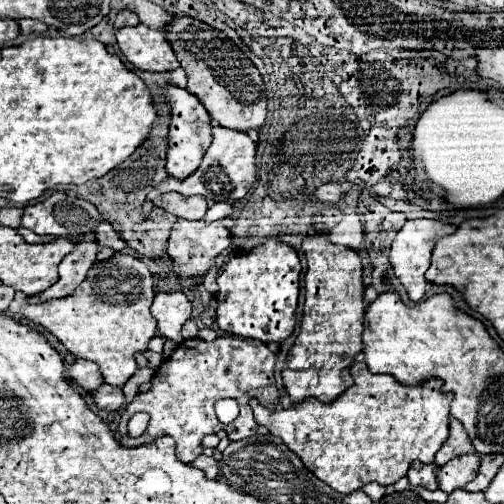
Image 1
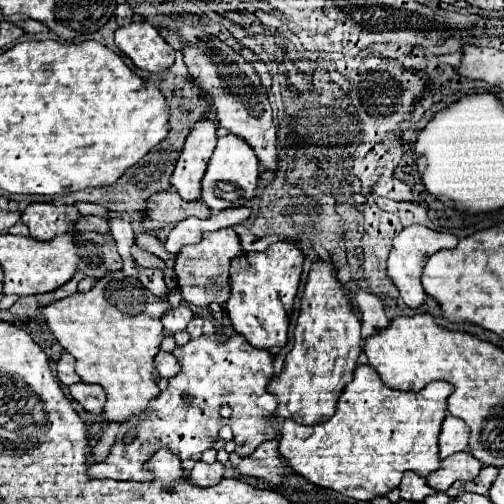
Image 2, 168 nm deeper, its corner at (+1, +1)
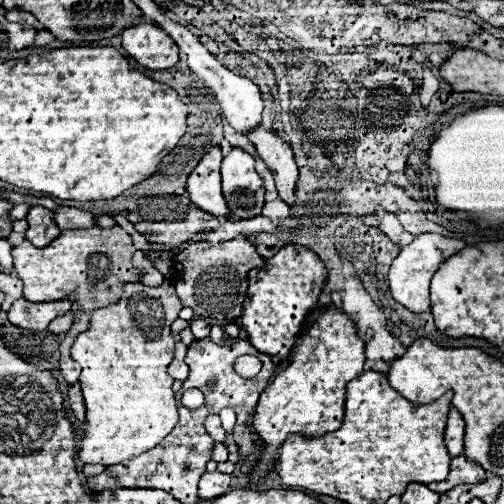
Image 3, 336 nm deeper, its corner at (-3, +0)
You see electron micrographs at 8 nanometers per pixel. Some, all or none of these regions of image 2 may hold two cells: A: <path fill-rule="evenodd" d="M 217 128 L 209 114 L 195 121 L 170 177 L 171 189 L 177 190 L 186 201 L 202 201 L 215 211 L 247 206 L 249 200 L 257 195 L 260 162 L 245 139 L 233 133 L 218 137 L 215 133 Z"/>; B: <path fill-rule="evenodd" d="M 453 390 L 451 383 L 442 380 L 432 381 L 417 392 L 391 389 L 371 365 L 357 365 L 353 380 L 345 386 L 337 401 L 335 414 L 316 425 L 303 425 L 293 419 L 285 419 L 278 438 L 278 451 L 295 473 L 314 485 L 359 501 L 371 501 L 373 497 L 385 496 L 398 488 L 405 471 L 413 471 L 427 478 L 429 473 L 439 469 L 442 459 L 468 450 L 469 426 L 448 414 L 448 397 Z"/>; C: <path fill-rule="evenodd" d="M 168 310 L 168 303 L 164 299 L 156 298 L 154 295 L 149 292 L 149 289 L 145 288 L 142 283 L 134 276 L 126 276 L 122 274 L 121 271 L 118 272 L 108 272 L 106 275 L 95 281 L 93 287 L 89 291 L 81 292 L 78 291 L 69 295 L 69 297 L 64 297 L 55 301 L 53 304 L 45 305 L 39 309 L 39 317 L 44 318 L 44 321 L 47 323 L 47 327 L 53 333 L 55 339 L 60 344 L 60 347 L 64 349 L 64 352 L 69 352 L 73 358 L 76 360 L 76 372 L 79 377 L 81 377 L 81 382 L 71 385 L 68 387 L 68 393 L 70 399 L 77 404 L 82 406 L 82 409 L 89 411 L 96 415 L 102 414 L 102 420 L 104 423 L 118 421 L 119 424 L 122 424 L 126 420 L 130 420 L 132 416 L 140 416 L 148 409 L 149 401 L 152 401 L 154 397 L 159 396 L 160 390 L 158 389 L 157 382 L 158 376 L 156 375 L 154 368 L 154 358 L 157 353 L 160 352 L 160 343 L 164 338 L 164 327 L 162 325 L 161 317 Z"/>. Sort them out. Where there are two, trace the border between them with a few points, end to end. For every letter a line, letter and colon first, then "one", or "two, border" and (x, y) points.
A: two, border (218, 137), (207, 161), (206, 169), (200, 179), (199, 199)
B: two, border (448, 414), (442, 420), (437, 439), (438, 456), (441, 459)
C: two, border (81, 382), (96, 383), (103, 389), (105, 402), (102, 407), (102, 413)

